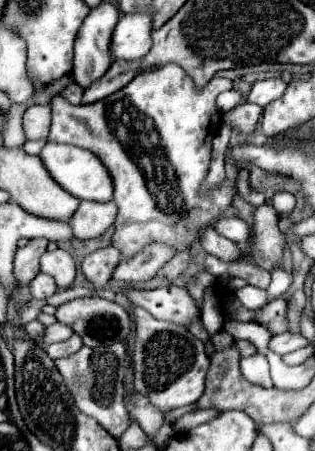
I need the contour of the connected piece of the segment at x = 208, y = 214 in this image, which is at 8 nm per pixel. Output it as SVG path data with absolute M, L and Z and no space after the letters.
M168 63L164 67L138 73L124 89L92 105L72 105L62 95L56 95L50 101L52 125L48 141L70 143L92 151L108 167L114 179L114 201L118 205L118 217L114 223L116 231L112 245L122 251L122 259L134 257L136 251L142 251L142 247L152 241L172 243L178 251L184 251L192 245L194 239L198 239L204 227L220 217L220 211L232 205L234 191L230 181L224 181L222 187L218 187L208 199L200 199L198 195L198 187L204 181L210 165L212 137L222 125L222 113L216 107L216 97L228 89L232 89L232 81L222 77L214 77L204 89L196 89L194 81L180 65Z

